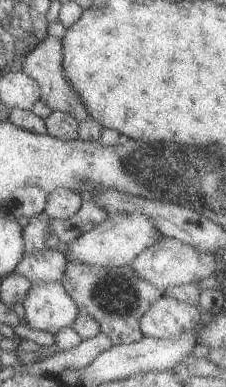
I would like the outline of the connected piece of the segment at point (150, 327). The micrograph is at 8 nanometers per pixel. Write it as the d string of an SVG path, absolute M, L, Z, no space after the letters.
M163 294L140 318L140 329L145 337L161 340L178 337L197 326L203 311L200 306L191 306Z

